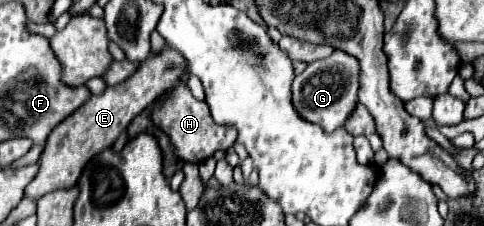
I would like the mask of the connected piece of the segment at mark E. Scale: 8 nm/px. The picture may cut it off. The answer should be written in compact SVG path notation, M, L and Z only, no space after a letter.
M164 49L158 55L150 55L140 65L140 69L124 83L106 87L102 95L92 95L90 101L86 101L78 111L74 111L74 115L68 115L62 123L58 123L58 129L54 129L50 133L50 139L46 139L46 145L38 161L38 175L26 187L26 197L38 201L42 195L50 191L74 187L84 165L110 143L114 143L118 135L126 131L130 121L136 115L140 115L148 105L152 105L166 89L174 87L184 69L184 57L174 49Z

